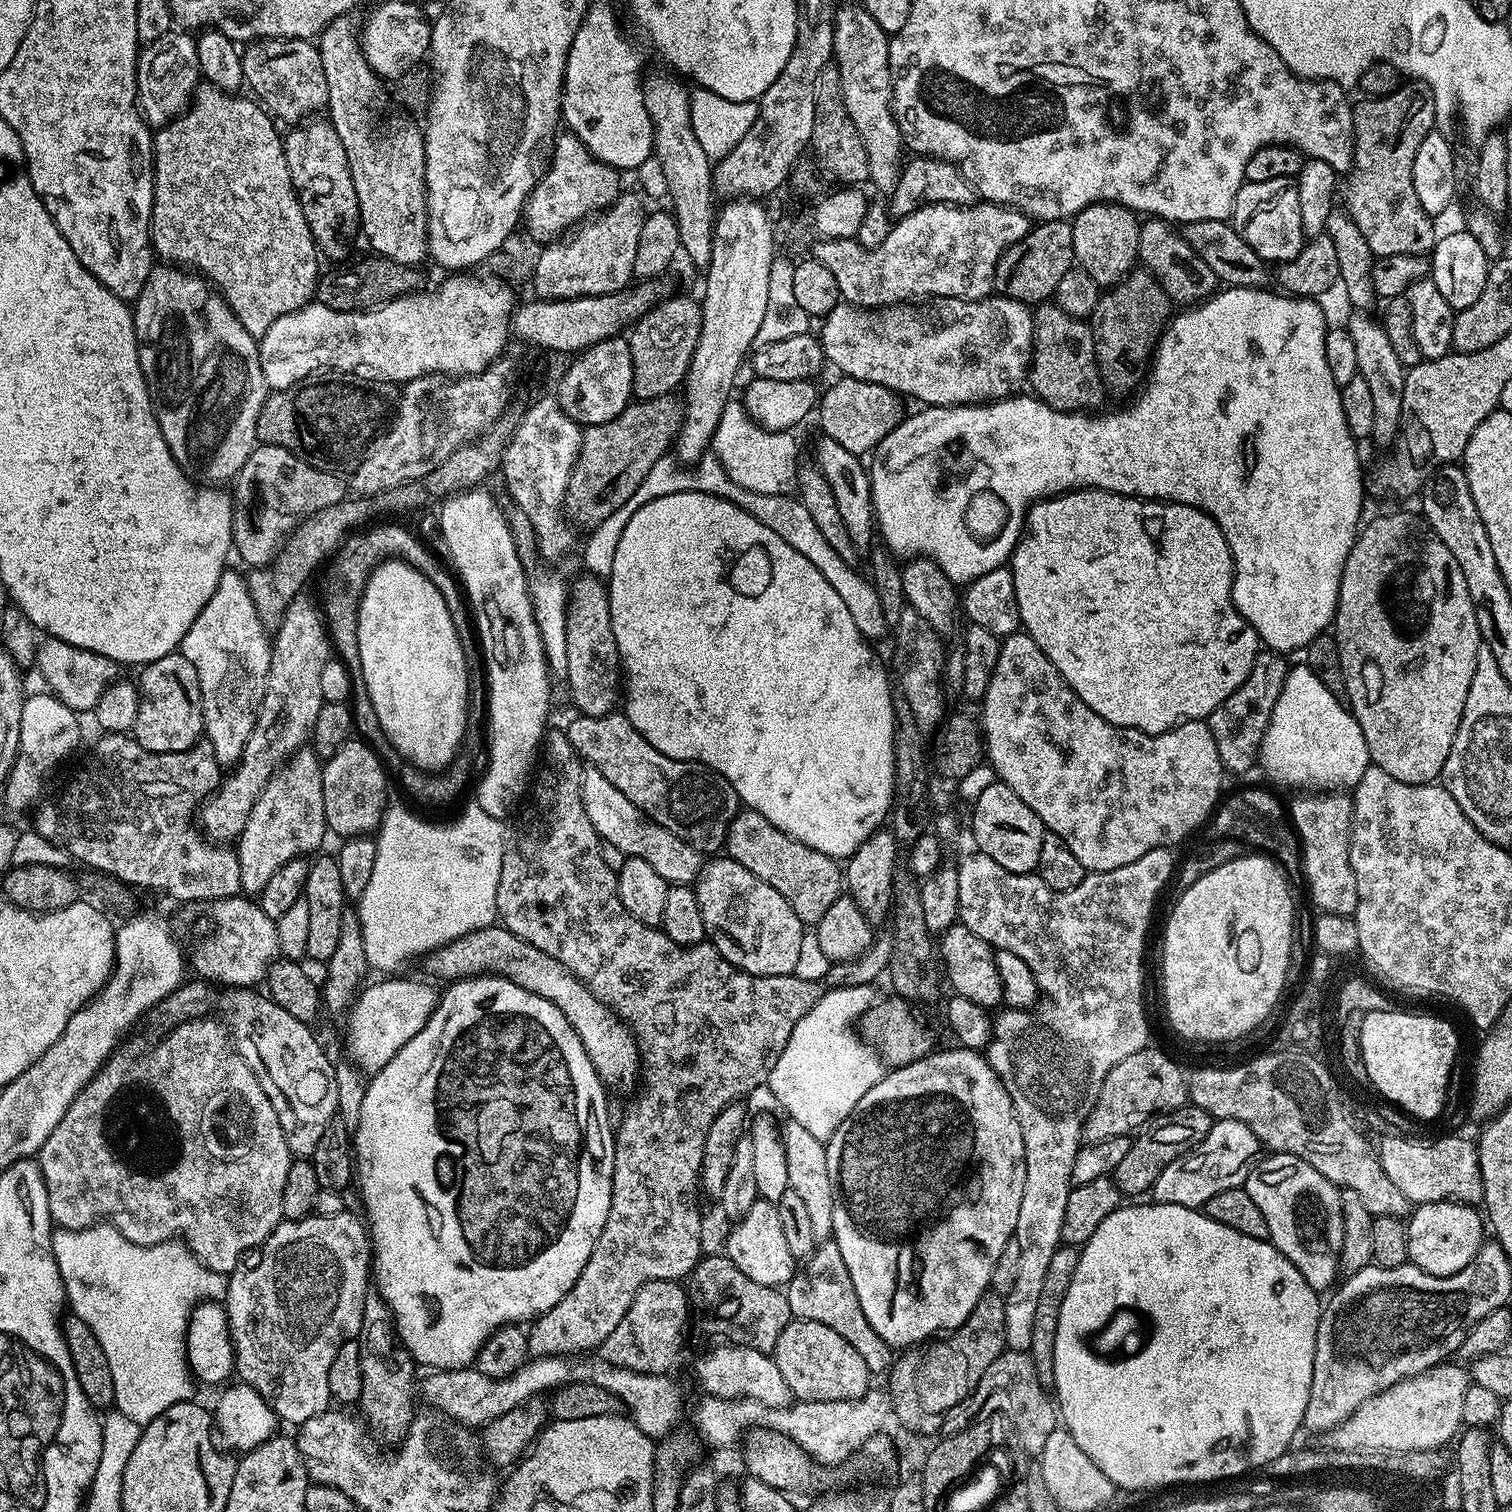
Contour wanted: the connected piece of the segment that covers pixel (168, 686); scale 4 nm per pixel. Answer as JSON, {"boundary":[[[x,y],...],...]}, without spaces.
{"boundary":[[[179,650],[143,665],[138,679],[138,714],[131,735],[148,752],[185,752],[204,736],[204,715],[198,670]]]}

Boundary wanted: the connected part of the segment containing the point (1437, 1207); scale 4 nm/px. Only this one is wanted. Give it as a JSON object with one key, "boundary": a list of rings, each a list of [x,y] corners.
{"boundary":[[[1453,1200],[1430,1201],[1411,1209],[1407,1217],[1408,1259],[1415,1264],[1425,1277],[1453,1276],[1461,1272],[1467,1264],[1473,1263],[1480,1252],[1484,1240],[1486,1220],[1470,1204],[1460,1204]]]}

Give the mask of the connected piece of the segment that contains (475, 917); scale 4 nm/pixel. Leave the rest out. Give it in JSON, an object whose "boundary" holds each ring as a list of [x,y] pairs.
{"boundary":[[[472,802],[470,806],[461,814],[457,820],[452,820],[449,824],[431,824],[428,820],[423,820],[420,816],[415,816],[408,808],[389,807],[384,813],[375,837],[378,858],[374,858],[374,870],[370,874],[370,882],[366,882],[366,890],[358,897],[358,911],[360,914],[360,925],[362,926],[362,938],[366,946],[366,958],[369,969],[376,968],[380,974],[396,974],[400,967],[407,960],[412,960],[415,956],[423,957],[431,954],[438,948],[443,948],[452,940],[462,938],[479,928],[490,928],[497,923],[496,899],[498,898],[498,878],[502,874],[502,858],[504,857],[504,846],[506,843],[506,832],[504,836],[505,821],[496,820],[486,810],[482,810],[479,804]]]}

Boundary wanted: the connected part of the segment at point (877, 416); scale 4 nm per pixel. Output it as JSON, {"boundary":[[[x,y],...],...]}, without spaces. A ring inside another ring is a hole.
{"boundary":[[[840,378],[837,384],[830,385],[826,390],[824,388],[819,397],[819,431],[834,438],[838,446],[850,450],[858,457],[863,457],[864,452],[871,453],[879,448],[880,443],[900,425],[902,419],[900,403],[901,397],[886,386]]]}

